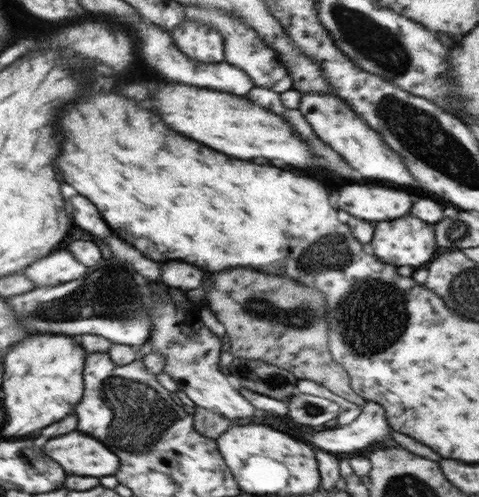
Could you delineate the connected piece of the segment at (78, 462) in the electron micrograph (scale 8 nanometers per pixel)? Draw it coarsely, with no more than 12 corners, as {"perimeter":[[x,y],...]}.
{"perimeter":[[81,432],[49,440],[45,452],[67,474],[113,476],[121,466]]}

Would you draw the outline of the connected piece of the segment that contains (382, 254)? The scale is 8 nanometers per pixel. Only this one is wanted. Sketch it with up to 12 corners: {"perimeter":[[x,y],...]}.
{"perimeter":[[413,216],[377,224],[371,248],[391,266],[435,254],[433,226]]}

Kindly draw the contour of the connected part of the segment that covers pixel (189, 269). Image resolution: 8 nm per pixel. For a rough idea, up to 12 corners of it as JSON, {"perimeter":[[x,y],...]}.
{"perimeter":[[183,261],[163,262],[162,282],[184,291],[199,288],[207,276]]}

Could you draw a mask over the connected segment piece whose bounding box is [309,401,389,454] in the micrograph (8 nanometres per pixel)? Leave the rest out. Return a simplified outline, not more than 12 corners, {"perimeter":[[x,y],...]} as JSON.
{"perimeter":[[366,401],[351,424],[315,429],[309,443],[351,454],[389,434],[379,404]]}

